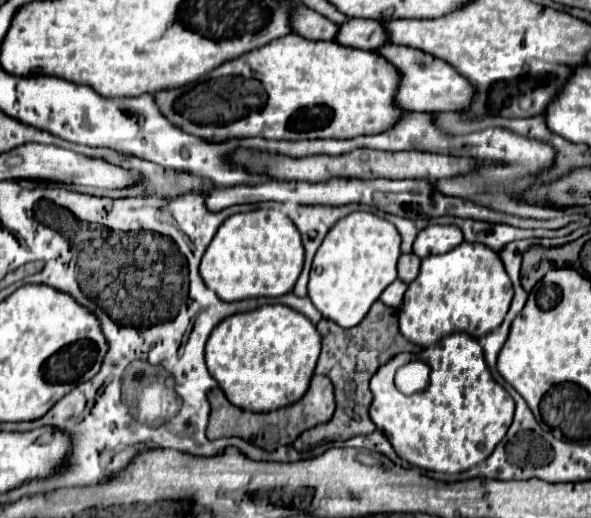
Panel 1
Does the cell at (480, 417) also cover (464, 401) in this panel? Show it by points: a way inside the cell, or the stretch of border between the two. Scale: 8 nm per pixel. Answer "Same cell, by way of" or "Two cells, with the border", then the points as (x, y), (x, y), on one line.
Same cell, by way of (471, 408)

